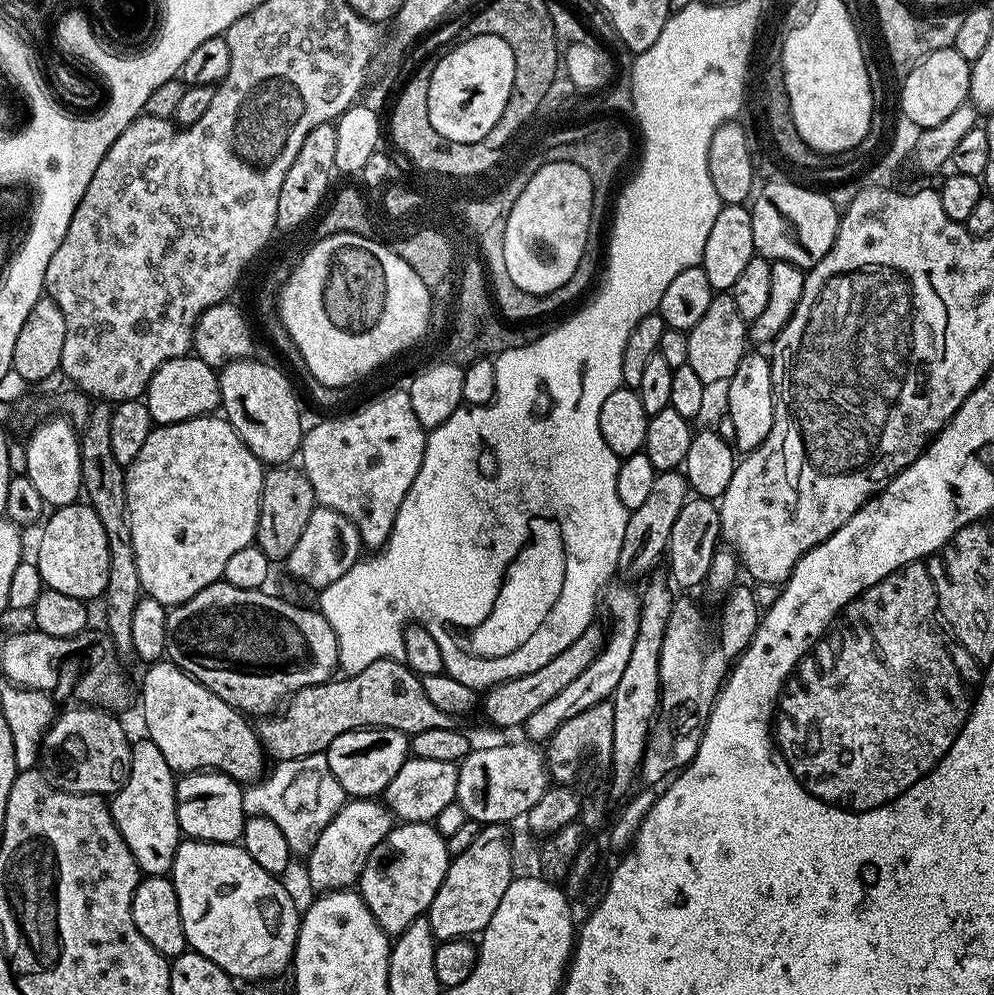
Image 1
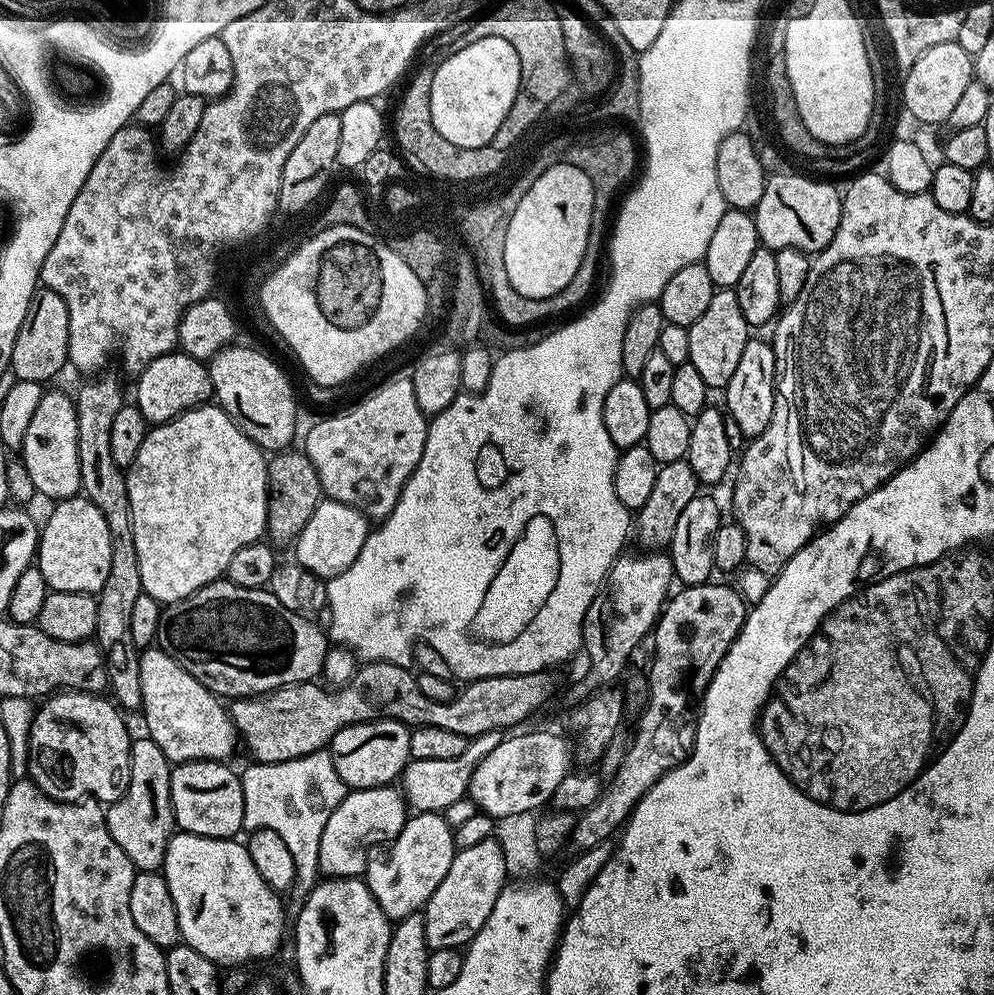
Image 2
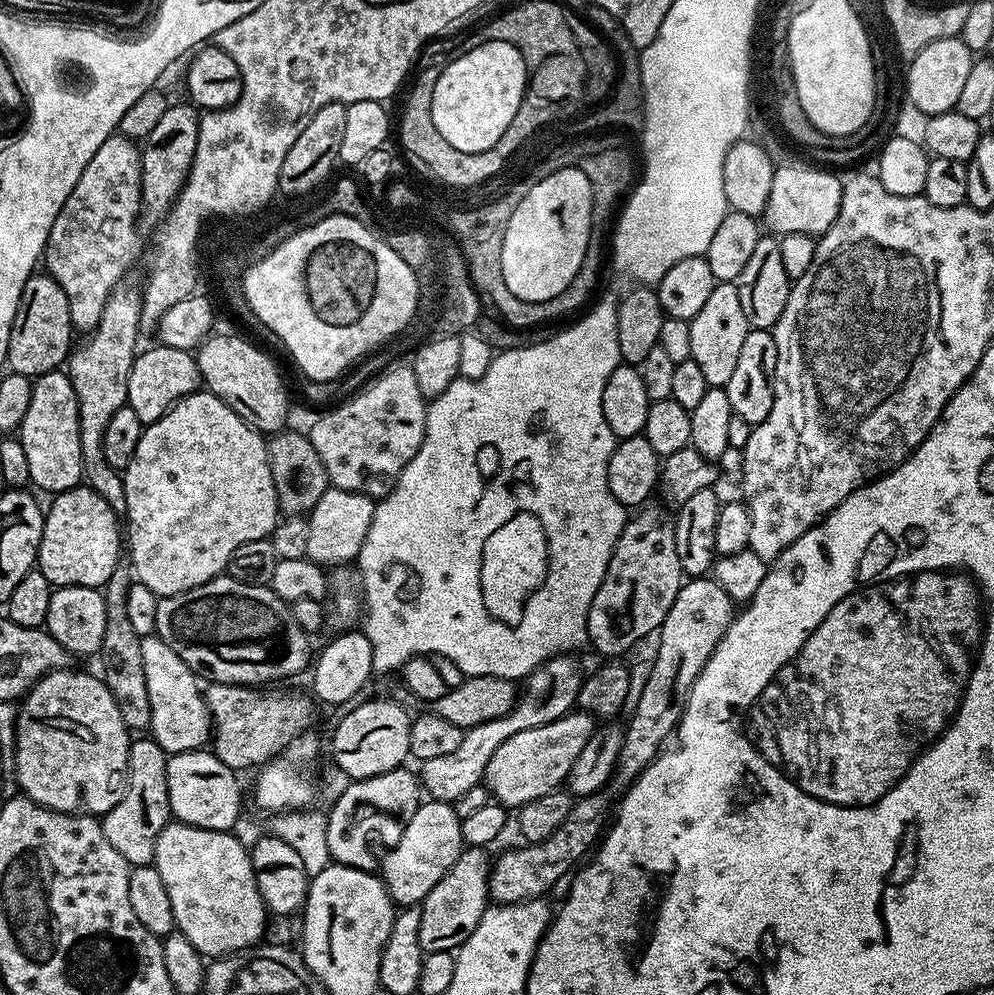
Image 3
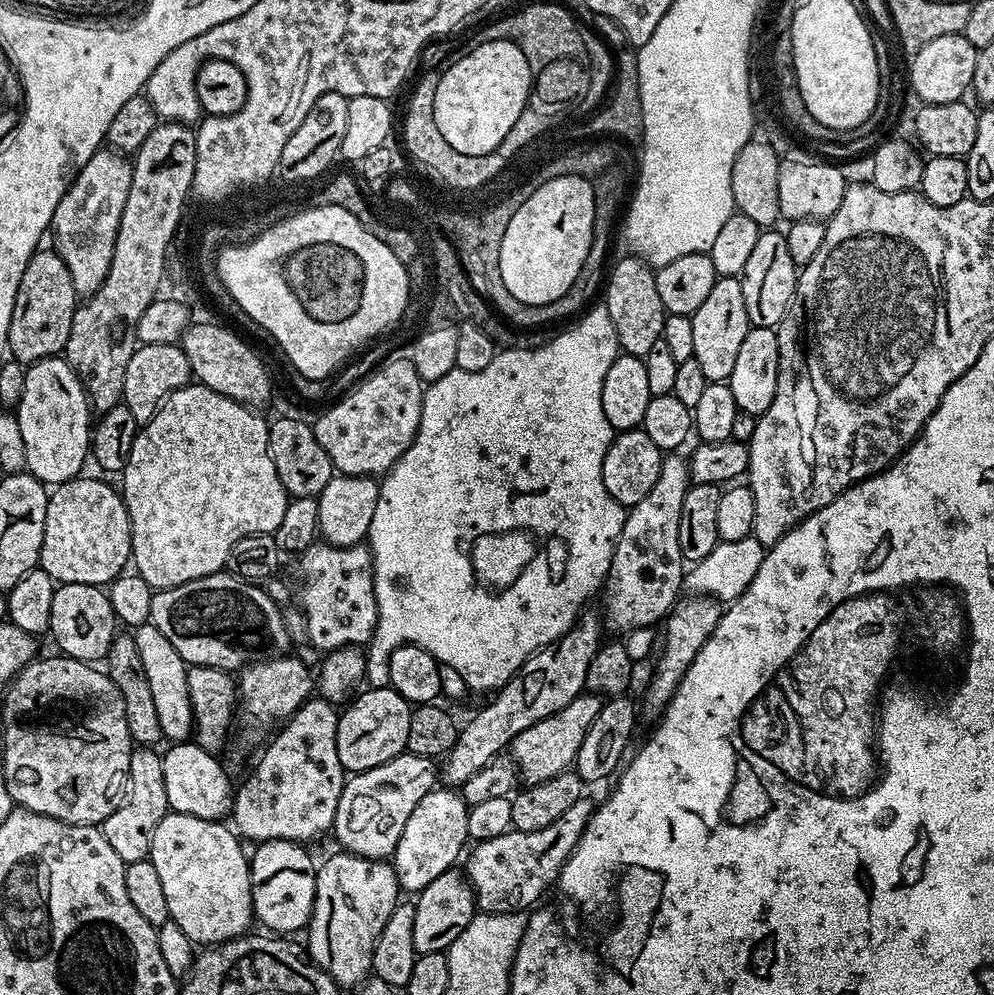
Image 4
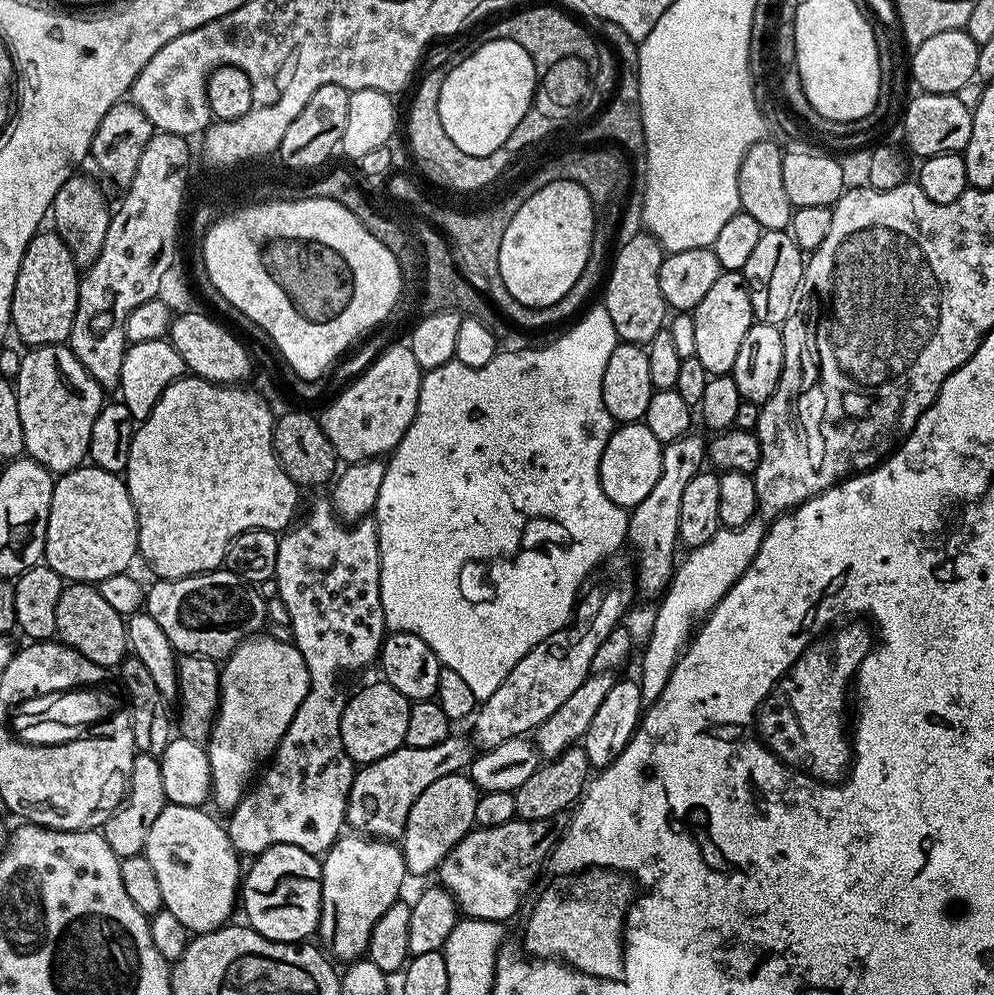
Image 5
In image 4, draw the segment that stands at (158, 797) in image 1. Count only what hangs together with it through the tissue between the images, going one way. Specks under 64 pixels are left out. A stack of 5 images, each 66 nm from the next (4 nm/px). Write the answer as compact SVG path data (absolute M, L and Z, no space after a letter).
M152 746L133 747L128 771L130 787L127 789L126 799L104 819L102 825L106 842L110 842L111 848L118 853L118 858L124 860L125 865L149 859L154 830L158 830L158 822L162 822L162 818L170 810L164 785L162 756L156 751Z

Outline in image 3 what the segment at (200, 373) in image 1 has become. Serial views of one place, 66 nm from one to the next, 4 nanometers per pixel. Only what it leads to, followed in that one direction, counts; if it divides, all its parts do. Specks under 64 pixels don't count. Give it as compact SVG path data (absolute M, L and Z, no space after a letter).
M157 343L155 347L148 348L145 352L143 349L130 370L127 407L138 414L141 424L145 426L160 420L173 404L202 388L198 362L192 352L161 343Z

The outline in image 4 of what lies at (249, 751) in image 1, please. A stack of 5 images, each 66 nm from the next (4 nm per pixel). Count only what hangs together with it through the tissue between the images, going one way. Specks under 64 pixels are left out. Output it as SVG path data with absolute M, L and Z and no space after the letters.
M150 622L141 624L134 632L138 642L138 654L142 658L142 666L146 670L146 679L150 681L150 691L154 697L154 706L158 709L158 722L162 725L164 740L168 742L184 742L193 735L192 706L186 690L186 674L188 668L184 660L170 646L166 634L158 630Z

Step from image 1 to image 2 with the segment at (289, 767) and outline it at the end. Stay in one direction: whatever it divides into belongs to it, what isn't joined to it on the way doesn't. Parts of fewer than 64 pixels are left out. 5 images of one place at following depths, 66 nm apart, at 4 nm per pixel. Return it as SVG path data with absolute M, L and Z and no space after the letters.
M320 748L313 754L302 758L291 759L282 763L249 763L249 767L240 777L243 790L243 829L249 833L258 829L274 831L293 854L296 883L290 889L290 895L296 902L303 902L320 880L320 850L322 832L330 820L330 814L341 804L342 798L348 793L347 785L342 782L334 768L334 762L329 749Z

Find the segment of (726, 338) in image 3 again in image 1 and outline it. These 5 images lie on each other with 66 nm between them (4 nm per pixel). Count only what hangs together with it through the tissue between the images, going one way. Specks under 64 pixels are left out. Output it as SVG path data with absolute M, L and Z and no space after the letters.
M731 294L713 295L710 307L706 314L702 314L698 326L694 326L687 333L690 342L687 364L694 370L694 374L698 374L698 378L702 378L706 386L723 385L728 381L738 370L749 347L747 344L750 344L749 325L742 318L742 314L738 314L738 306Z

